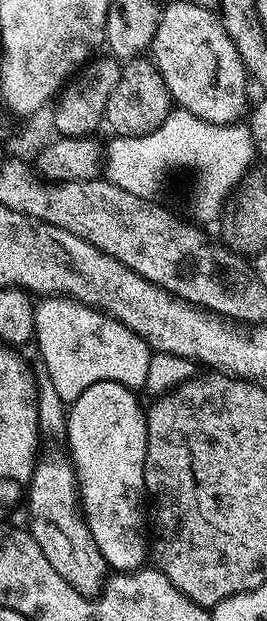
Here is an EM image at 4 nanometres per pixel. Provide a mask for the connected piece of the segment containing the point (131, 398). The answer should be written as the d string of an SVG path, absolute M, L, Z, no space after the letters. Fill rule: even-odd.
M96 381L96 385L88 385L88 389L84 389L84 393L80 393L80 397L69 404L66 416L65 442L70 443L68 459L78 483L80 512L90 530L90 536L106 559L107 568L118 573L137 571L148 559L148 539L147 536L142 536L141 511L146 489L146 411L138 404L134 395L137 394L131 388L116 381Z

